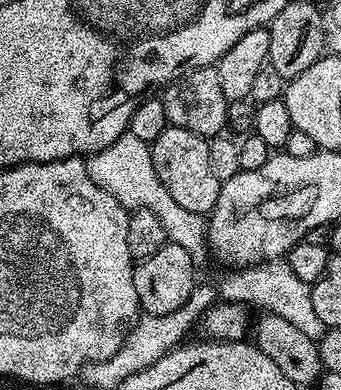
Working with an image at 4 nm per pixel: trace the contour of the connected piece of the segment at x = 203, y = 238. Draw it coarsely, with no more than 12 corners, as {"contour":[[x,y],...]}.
{"contour":[[111,142],[85,160],[125,208],[151,210],[169,243],[207,253],[206,217],[159,182],[148,143]]}

